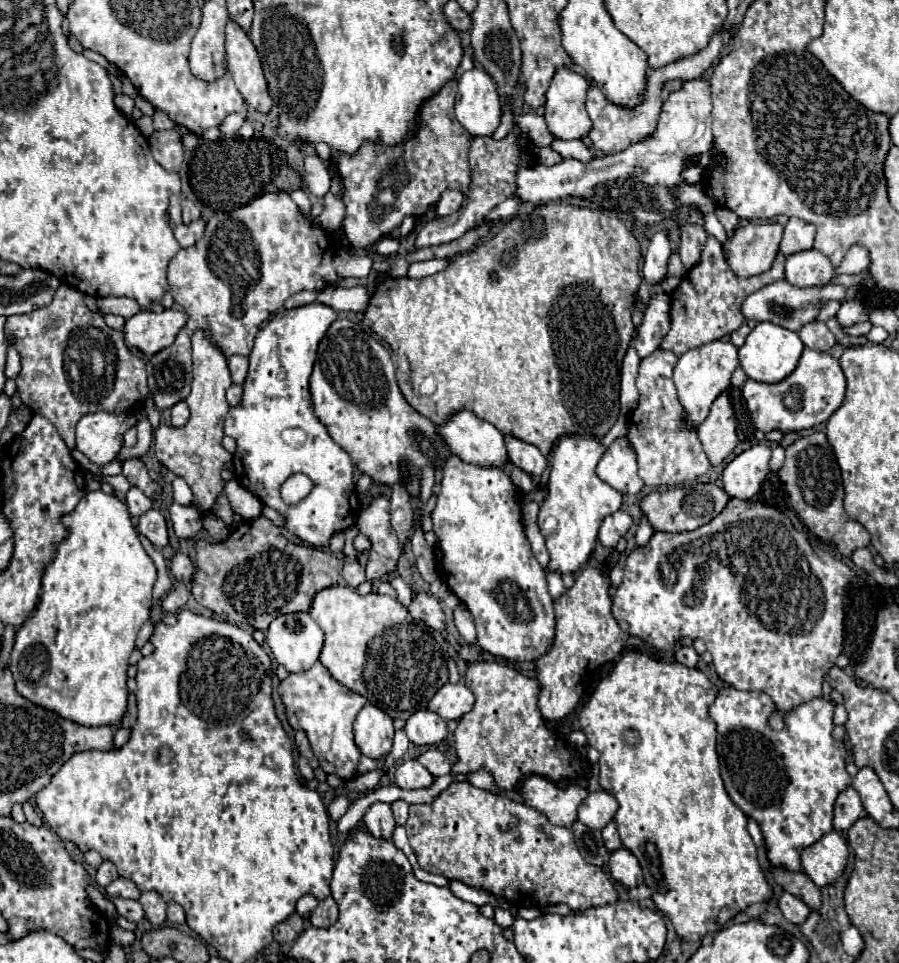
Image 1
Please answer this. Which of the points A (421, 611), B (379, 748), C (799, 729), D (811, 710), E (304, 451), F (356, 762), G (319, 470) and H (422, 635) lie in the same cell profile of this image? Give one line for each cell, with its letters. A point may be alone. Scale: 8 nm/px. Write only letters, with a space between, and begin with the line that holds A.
A
B
C D
E G
F
H

